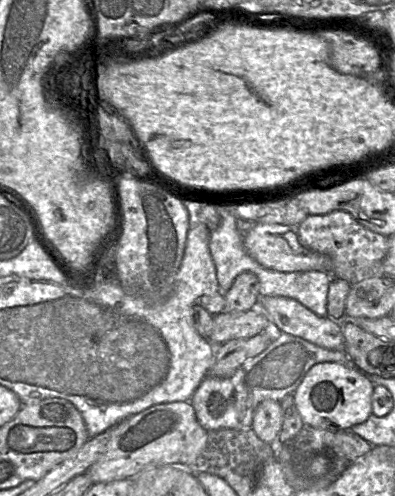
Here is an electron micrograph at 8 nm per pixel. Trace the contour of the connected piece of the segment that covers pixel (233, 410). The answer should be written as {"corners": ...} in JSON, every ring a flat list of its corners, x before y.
{"corners":[[274,333,274,341,270,346,243,363,231,377,207,375,189,401,198,422,208,432,220,429,250,429,254,411,262,401,281,402,296,391,314,365,324,362,357,368,344,350,325,349,293,335]]}

